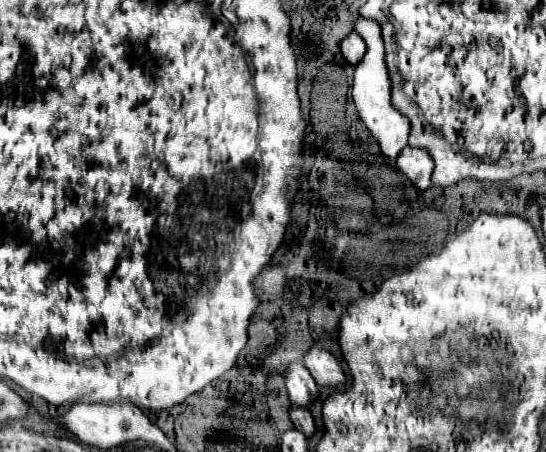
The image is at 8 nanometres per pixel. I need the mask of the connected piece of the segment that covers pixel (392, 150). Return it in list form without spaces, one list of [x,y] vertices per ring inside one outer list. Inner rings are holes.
[[[358,19],[354,23],[354,31],[364,39],[366,43],[366,55],[358,61],[354,67],[354,83],[352,83],[352,99],[358,109],[360,119],[372,133],[372,137],[378,141],[380,151],[388,159],[396,159],[398,153],[408,145],[408,133],[410,133],[410,121],[398,113],[390,103],[390,77],[384,63],[384,43],[380,35],[380,25],[372,19]]]

